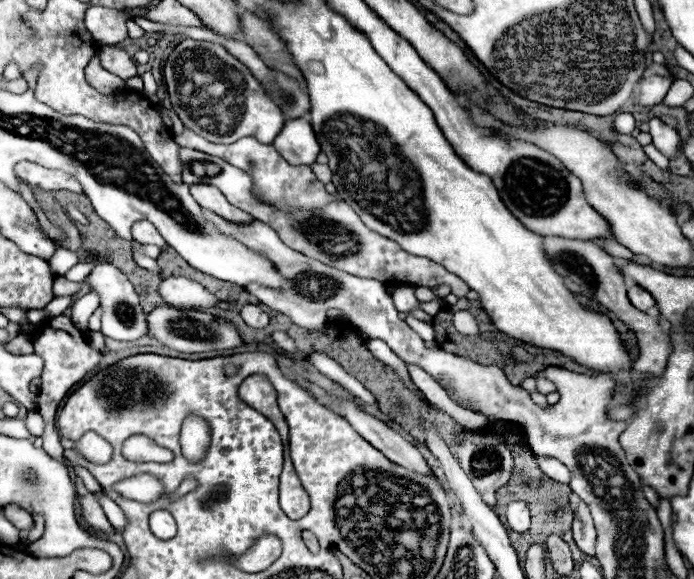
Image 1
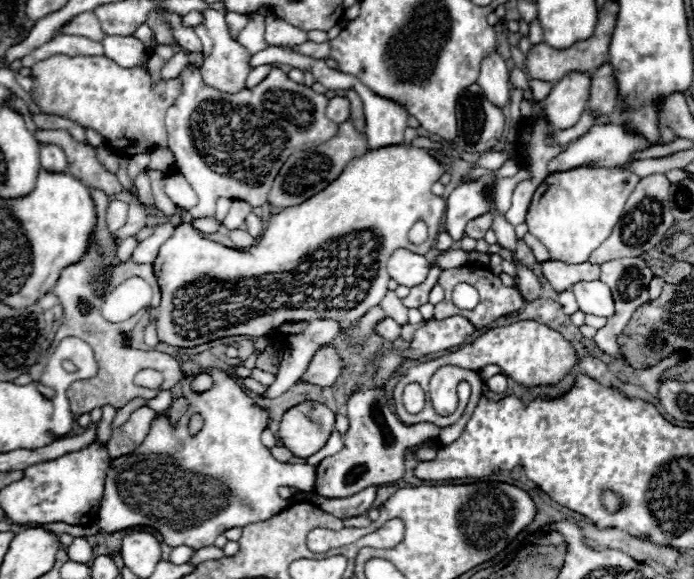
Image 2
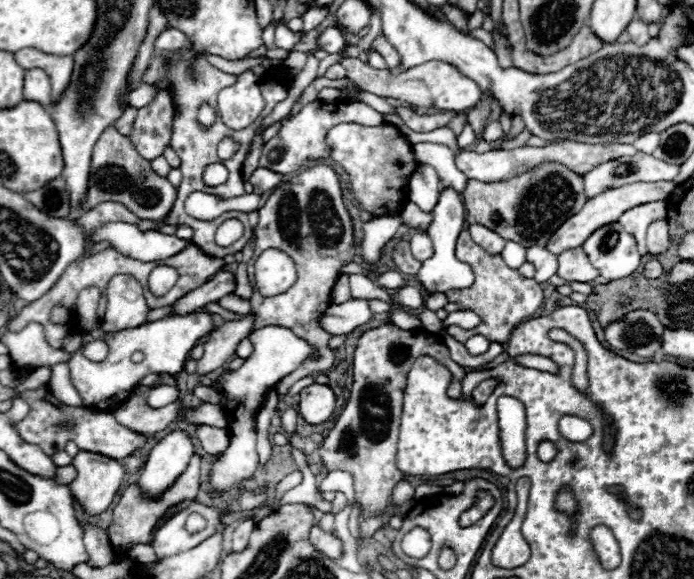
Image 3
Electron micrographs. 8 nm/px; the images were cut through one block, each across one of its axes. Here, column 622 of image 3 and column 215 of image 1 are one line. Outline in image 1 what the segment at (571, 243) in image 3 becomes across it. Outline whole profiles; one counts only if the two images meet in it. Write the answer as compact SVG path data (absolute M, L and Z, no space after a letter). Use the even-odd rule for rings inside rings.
M194 184L194 186L190 186L190 192L192 192L194 200L202 208L208 208L208 210L216 212L218 216L222 216L222 218L226 218L230 222L250 222L252 220L250 214L246 214L240 208L232 206L224 198L224 194L216 186L212 186L212 184Z

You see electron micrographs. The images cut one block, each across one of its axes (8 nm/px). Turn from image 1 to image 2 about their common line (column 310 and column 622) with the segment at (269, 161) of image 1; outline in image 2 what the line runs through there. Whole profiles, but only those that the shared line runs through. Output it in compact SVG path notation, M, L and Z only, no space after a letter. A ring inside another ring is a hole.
M584 166L550 174L536 188L530 202L526 214L528 232L546 244L552 260L568 264L586 262L592 250L612 234L612 228L622 216L622 208L638 182L640 178L636 174L620 168Z

